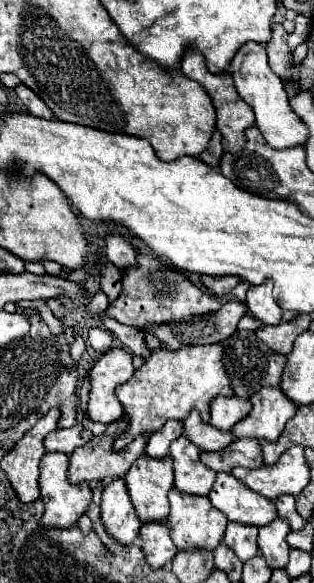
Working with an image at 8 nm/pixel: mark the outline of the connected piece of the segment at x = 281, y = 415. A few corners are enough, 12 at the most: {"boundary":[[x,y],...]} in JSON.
{"boundary":[[262,388],[232,436],[276,442],[296,404]]}

